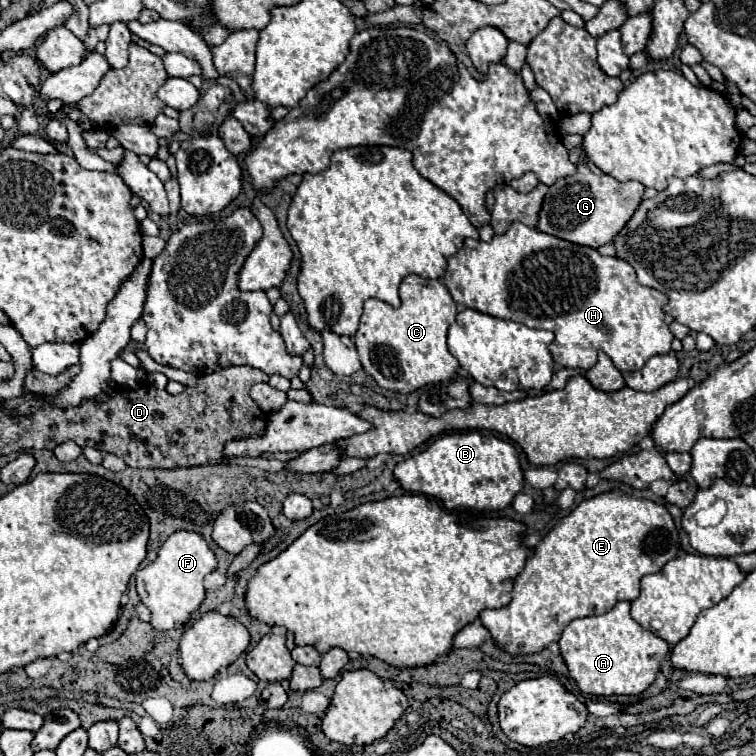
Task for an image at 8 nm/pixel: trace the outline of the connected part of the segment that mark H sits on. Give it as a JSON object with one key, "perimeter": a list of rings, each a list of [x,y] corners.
{"perimeter":[[[515,222],[505,234],[495,234],[491,242],[467,238],[463,248],[447,260],[443,284],[457,304],[487,312],[497,318],[519,322],[529,328],[553,330],[555,340],[551,344],[551,354],[553,360],[563,368],[589,370],[595,366],[597,354],[605,352],[617,370],[629,372],[643,368],[651,356],[671,352],[673,334],[663,320],[663,306],[667,304],[667,296],[653,288],[641,286],[629,262],[601,256],[595,248],[569,244],[521,222]]]}

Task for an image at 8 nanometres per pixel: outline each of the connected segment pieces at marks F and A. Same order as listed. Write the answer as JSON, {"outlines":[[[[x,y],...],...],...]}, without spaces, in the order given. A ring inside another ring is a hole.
{"outlines":[[[[187,530],[171,534],[159,548],[157,558],[135,574],[137,594],[151,612],[151,622],[149,622],[151,628],[155,632],[167,632],[185,626],[205,598],[203,578],[215,568],[217,568],[217,558],[209,550],[203,536]]],[[[617,602],[601,616],[577,618],[565,626],[559,640],[561,656],[583,694],[633,696],[645,692],[655,682],[659,666],[669,652],[669,644],[637,624],[631,618],[629,608],[629,602]]]]}

